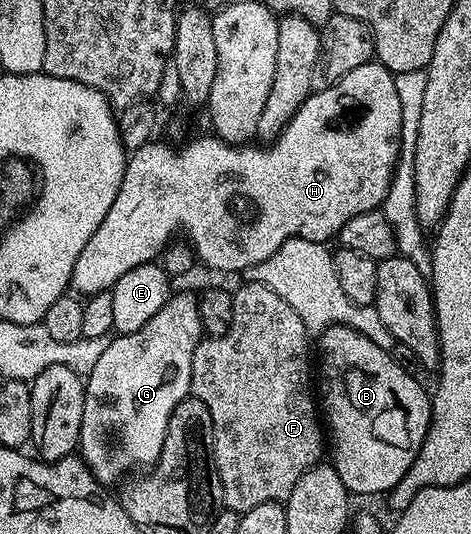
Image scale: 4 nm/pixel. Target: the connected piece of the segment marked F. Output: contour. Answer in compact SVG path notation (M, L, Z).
M247 281L239 291L235 290L233 297L230 328L227 329L223 335L212 335L203 338L202 342L196 345L196 349L192 353L190 390L193 398L204 401L208 413L212 417L214 464L220 477L222 501L225 510L241 513L248 509L256 509L256 505L282 503L290 496L292 489L296 489L296 481L300 481L303 473L305 473L309 467L319 466L321 459L318 458L322 455L322 447L324 451L324 427L320 422L319 412L318 415L314 412L314 403L316 407L315 396L314 399L310 396L310 355L312 359L312 339L307 332L304 321L300 321L300 317L296 317L296 309L292 309L292 305L288 305L288 301L276 297L276 293L272 293L272 289L268 289L262 283L255 283L253 281Z

